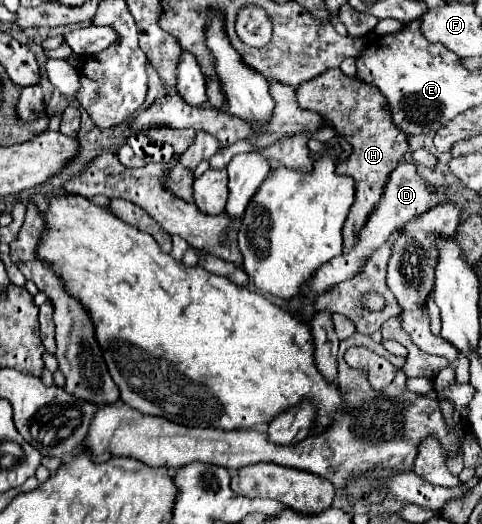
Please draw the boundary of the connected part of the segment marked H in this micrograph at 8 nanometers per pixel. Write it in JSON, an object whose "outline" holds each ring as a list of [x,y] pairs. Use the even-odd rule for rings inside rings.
{"outline":[[[341,69],[325,71],[323,75],[317,75],[315,79],[301,83],[297,87],[297,101],[301,109],[319,113],[327,121],[331,121],[339,135],[343,135],[347,143],[353,147],[353,153],[337,167],[339,173],[351,175],[355,179],[355,203],[347,217],[347,225],[343,227],[343,247],[347,251],[347,247],[351,247],[353,235],[359,231],[359,227],[363,227],[363,219],[367,219],[371,207],[375,207],[375,203],[379,201],[387,175],[409,151],[409,135],[395,127],[389,103],[377,87],[357,77],[347,77]]]}

